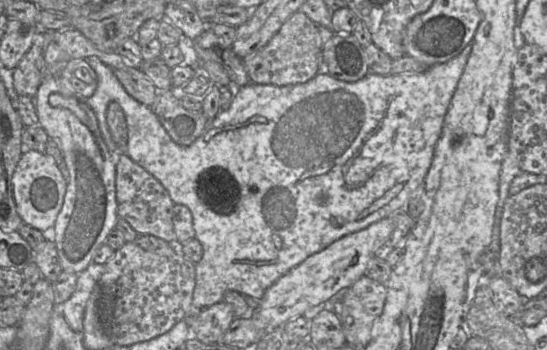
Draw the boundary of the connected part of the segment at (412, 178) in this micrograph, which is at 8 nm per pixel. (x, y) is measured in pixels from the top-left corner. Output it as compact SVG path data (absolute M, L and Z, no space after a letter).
M472 43L468 44L460 54L441 64L429 66L423 72L390 74L381 76L370 72L356 82L345 82L319 72L309 81L301 84L274 86L249 83L235 88L229 109L221 111L214 119L209 120L203 133L189 146L176 144L168 135L151 107L141 104L131 97L114 75L112 70L97 57L85 59L98 77L98 85L87 104L94 112L102 137L112 156L118 157L124 150L115 146L115 142L107 128L107 109L111 102L119 103L125 113L128 127L126 154L138 165L154 176L168 191L174 204L181 204L190 210L193 217L195 237L203 247L203 256L195 264L196 283L193 291L191 307L204 309L223 301L227 290L234 290L260 301L266 290L289 270L302 263L306 258L317 253L341 237L368 227L370 224L392 216L406 208L412 192L424 179L431 166L436 143L440 137L445 115L450 106L458 82L463 74L472 51Z

